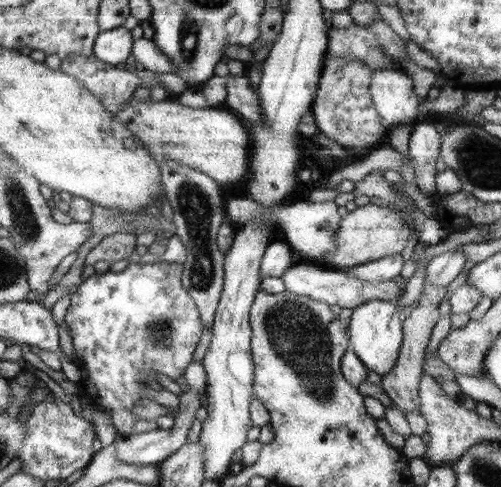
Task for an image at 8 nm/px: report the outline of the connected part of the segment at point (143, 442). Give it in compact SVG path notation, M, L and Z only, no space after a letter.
M194 360L194 365L190 366L183 376L186 384L190 389L186 393L182 392L180 397L180 406L178 413L174 418L174 426L170 430L162 430L158 428L155 431L148 431L147 433L140 433L132 436L119 436L114 445L116 445L117 458L121 462L137 465L137 466L152 466L157 465L161 461L167 460L173 453L176 453L182 446L186 444L187 436L195 420L195 415L201 406L202 395L206 390L206 371L204 365Z

